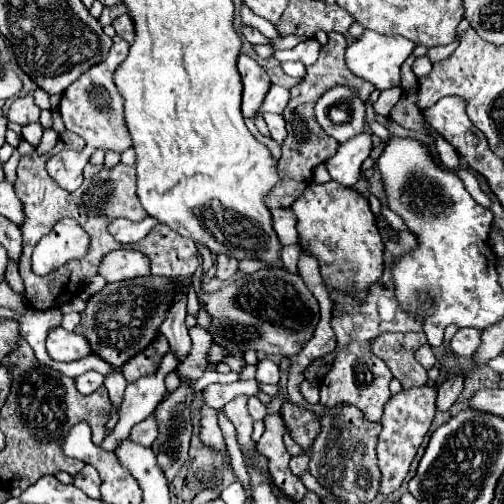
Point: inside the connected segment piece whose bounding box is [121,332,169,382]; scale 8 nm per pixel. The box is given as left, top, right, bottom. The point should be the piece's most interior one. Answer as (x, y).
(146, 362)

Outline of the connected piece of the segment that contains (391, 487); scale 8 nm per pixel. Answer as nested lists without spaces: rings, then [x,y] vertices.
[[[421,386],[413,390],[401,390],[399,394],[393,394],[391,400],[385,404],[383,410],[383,430],[379,434],[377,442],[377,458],[379,458],[379,468],[381,468],[381,488],[379,492],[389,496],[395,490],[399,490],[401,482],[405,480],[409,466],[417,454],[417,448],[423,442],[423,436],[429,432],[433,416],[435,416],[435,398],[437,392],[431,386]]]

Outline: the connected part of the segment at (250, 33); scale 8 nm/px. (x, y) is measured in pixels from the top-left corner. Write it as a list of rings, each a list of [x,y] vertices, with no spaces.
[[[241,26],[241,34],[251,44],[267,44],[269,42],[269,38],[265,38],[257,28],[251,28],[251,26]]]

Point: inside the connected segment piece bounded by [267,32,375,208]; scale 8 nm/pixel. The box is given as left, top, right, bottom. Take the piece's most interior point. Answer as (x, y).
(307, 145)

